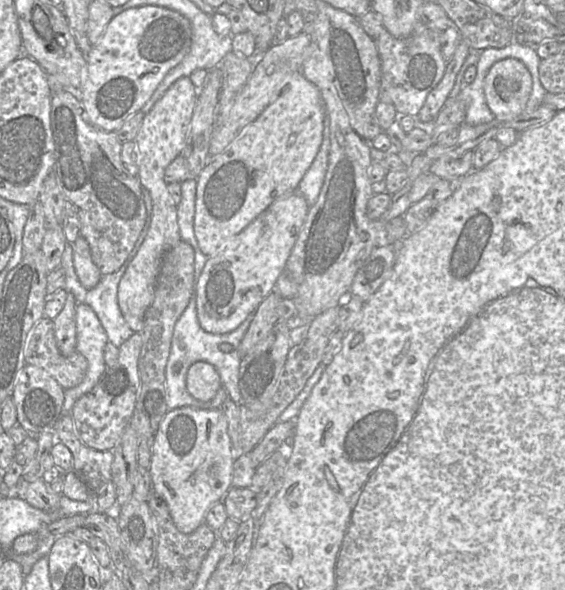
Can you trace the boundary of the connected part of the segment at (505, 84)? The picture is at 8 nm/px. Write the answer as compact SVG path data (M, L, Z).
M518 59L495 62L484 79L487 106L498 121L512 120L524 110L532 88L532 77Z

